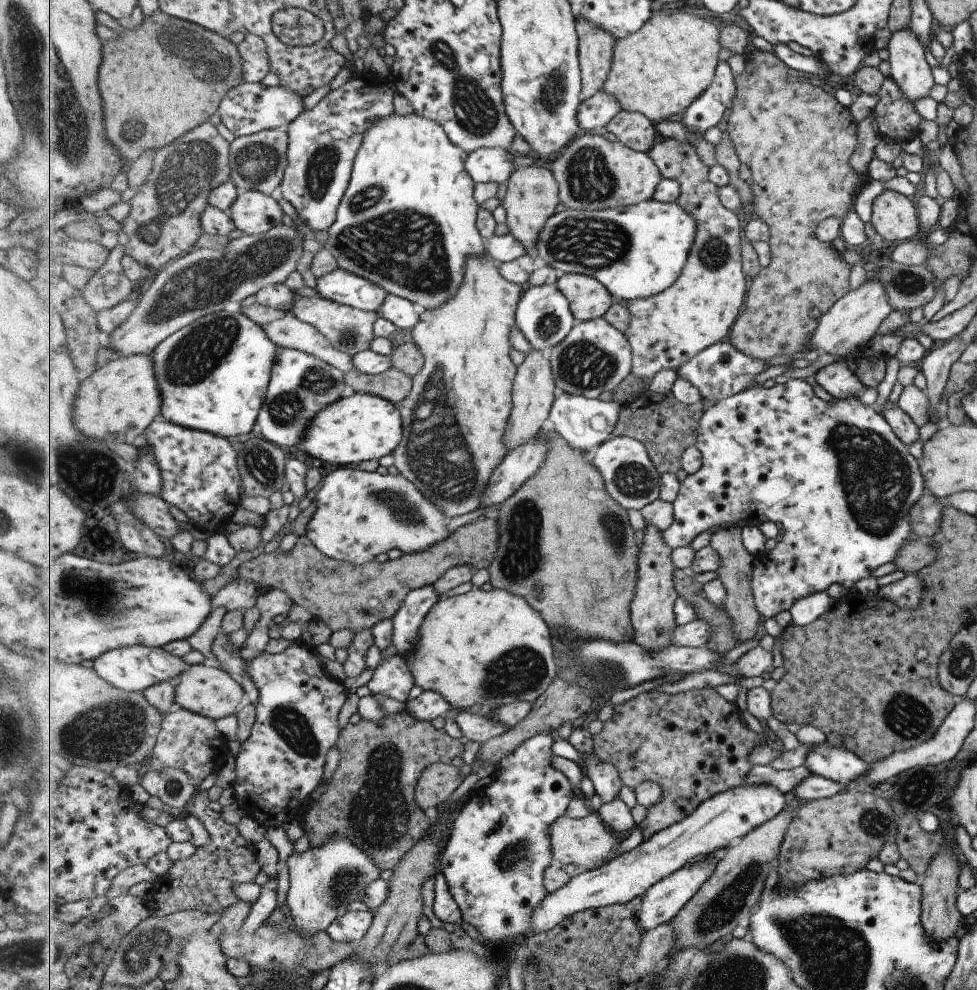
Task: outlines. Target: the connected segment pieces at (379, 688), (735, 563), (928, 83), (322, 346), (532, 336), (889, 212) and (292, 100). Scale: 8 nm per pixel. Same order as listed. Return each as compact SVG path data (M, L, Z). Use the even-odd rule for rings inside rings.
M398 655L380 660L367 684L371 694L385 694L404 704L408 702L415 685L408 662Z
M726 527L712 534L710 546L719 552L722 557L722 564L717 570L722 585L728 589L726 599L726 612L732 621L732 630L738 644L749 642L757 636L757 626L761 622L761 614L756 606L756 601L752 592L752 579L754 576L755 556L751 555L744 546L742 537L743 527Z
M911 28L891 33L886 47L888 50L889 75L897 84L909 104L927 96L934 84L930 67L923 57L923 46L917 42Z
M293 312L286 313L285 318L263 325L267 336L282 348L296 349L303 353L309 353L334 365L343 373L359 371L349 354L338 350L333 342L321 333L315 326L301 321Z
M557 285L526 286L525 294L518 305L516 326L531 346L550 353L578 323L573 310L570 308L570 301Z
M885 188L873 200L869 222L885 247L892 242L913 238L920 230L911 198Z
M241 83L231 89L222 100L218 114L224 126L235 136L249 136L264 130L288 127L305 110L305 100L289 88L259 83Z

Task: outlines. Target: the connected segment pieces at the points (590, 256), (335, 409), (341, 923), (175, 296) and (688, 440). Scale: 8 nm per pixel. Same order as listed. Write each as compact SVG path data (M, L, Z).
M652 199L637 205L601 211L566 208L548 221L538 243L537 256L541 258L541 264L550 265L561 274L593 276L622 302L647 299L667 291L678 282L694 248L698 231L696 217L677 202L661 203Z
M368 393L337 400L312 421L299 455L303 458L334 463L340 467L357 467L367 460L379 460L395 453L403 441L402 413L398 406Z
M346 911L342 912L326 930L332 940L351 942L361 941L374 923L374 911Z
M281 224L267 234L257 237L243 235L240 239L233 239L225 248L211 249L197 246L189 254L175 259L156 272L149 288L142 296L136 296L138 305L135 312L113 332L111 346L119 352L123 350L121 358L151 354L164 340L199 318L234 308L245 298L256 295L262 288L269 285L283 284L293 272L298 270L297 264L300 264L299 260L303 256L303 241L304 239L298 231L295 231L295 228Z
M651 390L644 391L637 399L624 404L626 412L622 412L620 422L614 431L614 437L628 435L639 440L646 448L658 472L677 474L682 469L682 455L698 442L700 421L705 412L701 410L701 403L687 404L675 399L672 392L657 395Z

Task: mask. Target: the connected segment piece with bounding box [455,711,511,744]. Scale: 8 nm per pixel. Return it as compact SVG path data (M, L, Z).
M461 711L455 718L463 730L463 734L469 740L476 741L479 744L483 744L495 736L505 734L507 730L511 729L505 724L499 724L495 720L489 720L482 713L471 714L471 712Z

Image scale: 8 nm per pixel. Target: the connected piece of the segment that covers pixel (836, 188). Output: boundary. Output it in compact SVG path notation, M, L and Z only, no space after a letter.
M755 45L755 50L751 53L745 53L745 69L739 75L735 76L735 96L733 96L733 108L731 114L727 116L727 133L737 148L737 152L741 162L746 164L752 170L751 190L754 193L755 206L752 210L753 215L765 220L765 223L771 228L772 238L769 242L772 249L772 260L769 266L763 267L761 273L754 279L751 284L750 296L747 296L747 309L744 310L743 315L739 316L738 323L734 325L733 331L730 333L729 342L739 350L742 354L767 361L779 354L791 355L805 354L807 352L807 344L810 343L810 336L813 335L814 329L817 327L818 319L826 315L831 307L838 302L847 292L851 292L851 266L847 264L843 257L843 252L835 252L835 248L831 248L830 243L823 243L814 236L820 223L827 220L828 217L836 217L841 220L849 208L852 208L859 189L862 188L863 183L868 179L868 174L861 174L857 176L855 170L849 167L849 157L855 147L858 146L858 135L856 131L856 122L849 114L849 109L841 106L839 102L831 94L827 94L817 86L807 82L789 82L789 67L785 62L777 56L777 54L767 52L767 50L759 49Z

